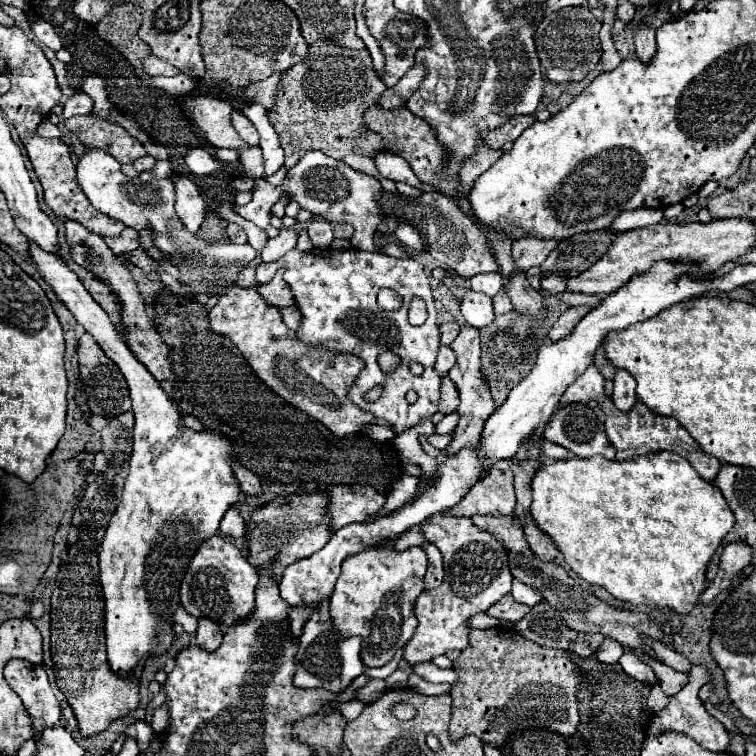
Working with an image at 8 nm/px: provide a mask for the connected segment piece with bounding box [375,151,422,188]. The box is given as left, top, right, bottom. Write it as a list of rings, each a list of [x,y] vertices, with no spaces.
[[[380,152],[375,157],[376,168],[384,178],[390,178],[394,182],[406,182],[414,188],[420,188],[422,184],[418,182],[416,174],[412,172],[412,168],[408,166],[408,162],[404,162],[404,158],[392,152]]]

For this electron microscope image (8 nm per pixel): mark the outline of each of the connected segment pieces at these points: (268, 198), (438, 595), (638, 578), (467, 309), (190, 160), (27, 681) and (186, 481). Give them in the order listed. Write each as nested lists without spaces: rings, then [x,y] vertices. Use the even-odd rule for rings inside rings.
[[[264,178],[254,179],[254,183],[252,200],[248,204],[240,206],[238,212],[246,220],[255,222],[259,228],[266,229],[270,222],[271,207],[283,193],[280,192],[280,186],[273,186]]]
[[[438,514],[422,524],[422,534],[442,552],[446,574],[438,588],[424,590],[416,598],[414,616],[418,618],[418,628],[406,642],[402,654],[402,660],[406,660],[410,666],[432,660],[448,650],[464,650],[468,646],[470,618],[478,612],[486,612],[504,594],[508,594],[514,580],[504,546],[500,546],[494,534],[476,528],[470,518]]]
[[[668,450],[664,452],[656,452],[656,454],[644,454],[640,458],[632,458],[628,462],[610,462],[604,456],[592,456],[592,458],[564,458],[564,460],[556,460],[554,464],[542,464],[538,468],[538,474],[532,478],[532,506],[530,506],[530,514],[536,522],[536,526],[550,536],[550,540],[556,544],[556,548],[562,552],[564,562],[586,582],[590,584],[598,584],[602,588],[606,588],[612,596],[632,602],[632,604],[646,604],[646,606],[656,606],[656,608],[672,608],[676,610],[680,616],[686,616],[698,602],[698,596],[704,590],[704,574],[706,574],[706,564],[712,558],[712,554],[716,552],[716,548],[720,546],[722,538],[726,536],[726,532],[730,532],[730,528],[734,526],[734,514],[728,508],[728,504],[724,502],[724,496],[720,494],[720,490],[702,480],[696,470],[688,464],[686,458],[680,458],[678,454],[672,454]]]
[[[466,290],[460,310],[462,310],[464,320],[474,328],[484,328],[494,320],[492,298],[474,290]]]
[[[192,148],[184,158],[184,162],[190,172],[194,174],[210,174],[218,170],[218,162],[204,150],[204,148]]]
[[[10,660],[4,668],[4,676],[10,688],[22,698],[36,732],[58,726],[60,704],[50,690],[44,666],[36,666],[26,660]]]
[[[30,242],[30,256],[36,268],[40,270],[42,278],[52,286],[56,296],[66,304],[66,308],[74,314],[76,322],[92,334],[92,338],[102,346],[104,354],[116,362],[116,366],[122,370],[130,398],[132,398],[132,410],[136,416],[132,438],[134,438],[134,448],[132,448],[132,458],[128,462],[128,476],[124,482],[124,490],[118,502],[116,512],[110,518],[106,536],[100,544],[100,586],[104,594],[104,624],[106,624],[106,648],[108,648],[108,662],[114,674],[118,676],[130,676],[134,674],[136,668],[144,666],[152,656],[164,654],[172,642],[174,642],[174,612],[180,604],[180,582],[186,574],[186,568],[198,550],[198,546],[214,536],[218,532],[218,524],[226,510],[236,504],[238,500],[238,482],[232,472],[232,464],[238,460],[234,456],[234,446],[230,444],[228,438],[204,430],[204,432],[194,432],[190,428],[184,428],[184,422],[174,408],[170,396],[166,390],[162,390],[160,382],[136,362],[136,356],[132,350],[128,350],[128,344],[124,338],[116,332],[112,320],[108,314],[96,304],[96,300],[88,294],[88,290],[82,286],[78,276],[58,258],[56,254],[44,252],[38,246]]]

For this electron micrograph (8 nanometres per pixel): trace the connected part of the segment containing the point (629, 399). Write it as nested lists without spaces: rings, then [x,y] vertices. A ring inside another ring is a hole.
[[[616,370],[616,378],[614,378],[614,394],[612,394],[612,402],[618,410],[628,412],[632,410],[632,406],[638,402],[636,400],[636,382],[634,378],[624,372],[624,370]]]

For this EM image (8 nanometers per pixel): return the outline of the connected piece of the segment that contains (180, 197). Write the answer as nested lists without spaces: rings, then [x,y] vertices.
[[[176,176],[170,180],[174,182],[174,188],[176,188],[176,213],[190,232],[198,232],[208,212],[206,202],[202,200],[196,186],[186,176]]]

